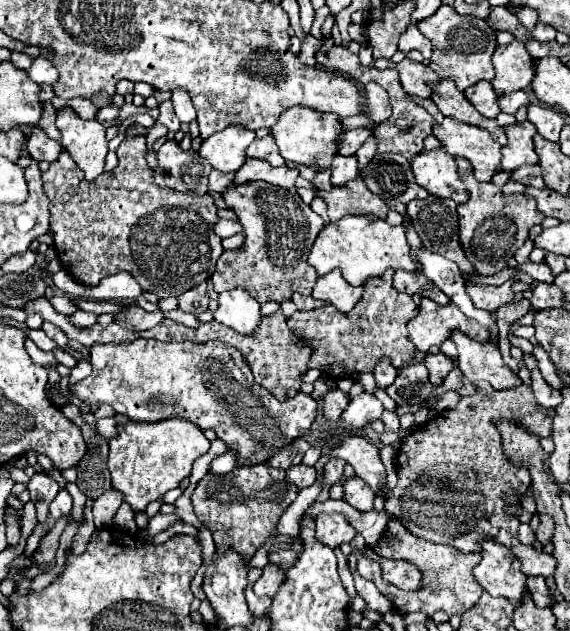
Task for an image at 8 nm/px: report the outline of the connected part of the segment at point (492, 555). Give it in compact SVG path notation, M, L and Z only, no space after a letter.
M484 540L482 548L482 562L474 568L474 578L490 596L504 596L514 606L520 604L526 592L526 576L520 572L520 562L508 548L492 540Z

